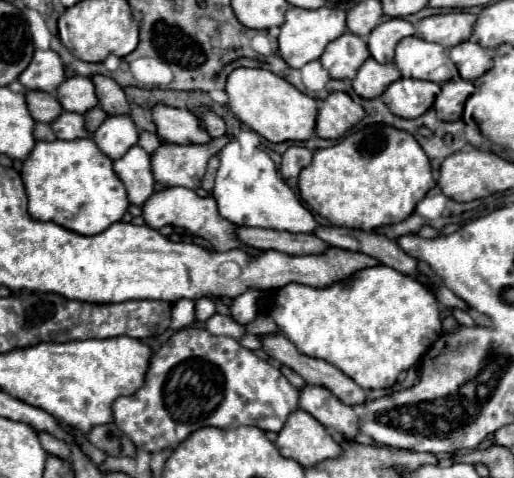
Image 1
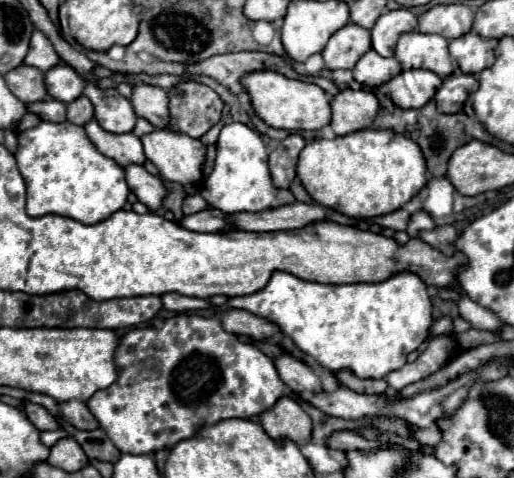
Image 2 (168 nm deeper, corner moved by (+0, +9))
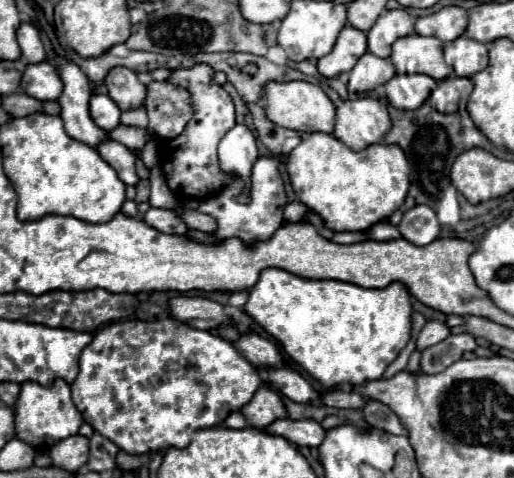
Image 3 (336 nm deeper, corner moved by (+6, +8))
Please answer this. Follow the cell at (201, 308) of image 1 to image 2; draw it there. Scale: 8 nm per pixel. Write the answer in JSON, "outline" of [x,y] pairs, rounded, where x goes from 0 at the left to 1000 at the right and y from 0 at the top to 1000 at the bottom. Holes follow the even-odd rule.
{"outline":[[[535,569],[512,607],[488,619],[446,623],[442,644],[469,644],[543,678],[547,690],[593,741],[609,745],[628,770],[644,778],[675,770],[687,774],[698,791],[749,791],[757,778],[776,774],[804,732],[811,732],[823,715],[839,711],[839,686],[846,674],[831,594],[819,586],[815,573],[804,569],[772,569],[745,590],[698,590],[663,598],[597,590],[558,569]]]}

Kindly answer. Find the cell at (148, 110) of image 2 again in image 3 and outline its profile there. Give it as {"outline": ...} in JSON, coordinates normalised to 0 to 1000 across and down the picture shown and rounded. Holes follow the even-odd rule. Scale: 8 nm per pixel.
{"outline":[[[224,140],[204,157],[208,199],[228,215],[235,232],[270,224],[282,215],[282,178],[247,140]]]}

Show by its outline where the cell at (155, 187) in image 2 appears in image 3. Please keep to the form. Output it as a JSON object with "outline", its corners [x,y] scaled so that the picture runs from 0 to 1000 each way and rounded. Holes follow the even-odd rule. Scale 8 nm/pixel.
{"outline":[[[208,291],[189,303],[193,324],[228,358],[232,374],[247,387],[267,387],[270,370],[263,362],[263,324],[243,303],[232,303],[220,291]]]}

